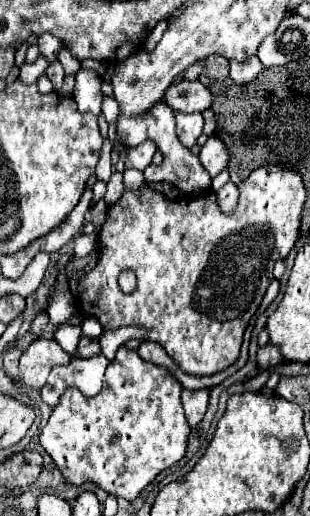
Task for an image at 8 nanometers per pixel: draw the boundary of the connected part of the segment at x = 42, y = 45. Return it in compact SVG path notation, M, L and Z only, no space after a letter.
M42 34L38 38L38 48L40 48L40 56L44 56L48 60L48 64L52 64L58 58L62 44L52 34Z

